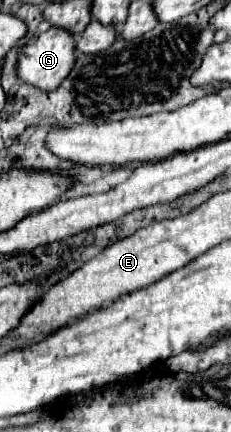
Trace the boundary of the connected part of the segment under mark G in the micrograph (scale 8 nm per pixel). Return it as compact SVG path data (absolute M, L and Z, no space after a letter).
M52 27L46 33L36 37L36 43L28 43L20 49L18 55L18 75L22 81L42 87L44 91L54 91L60 87L62 79L66 79L70 75L70 71L76 65L76 41L74 35L62 27Z

